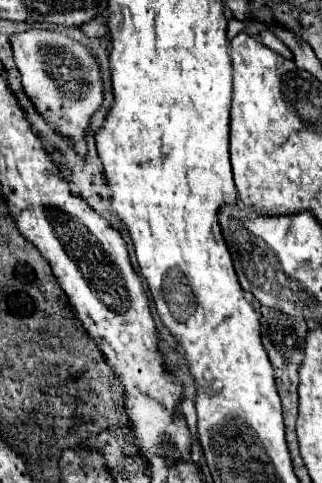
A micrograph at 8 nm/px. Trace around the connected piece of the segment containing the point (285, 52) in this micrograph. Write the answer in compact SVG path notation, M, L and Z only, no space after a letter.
M264 31L262 33L262 43L264 45L268 45L272 51L278 51L282 57L286 57L286 59L292 59L292 51L274 35L274 33L268 33L268 31Z

